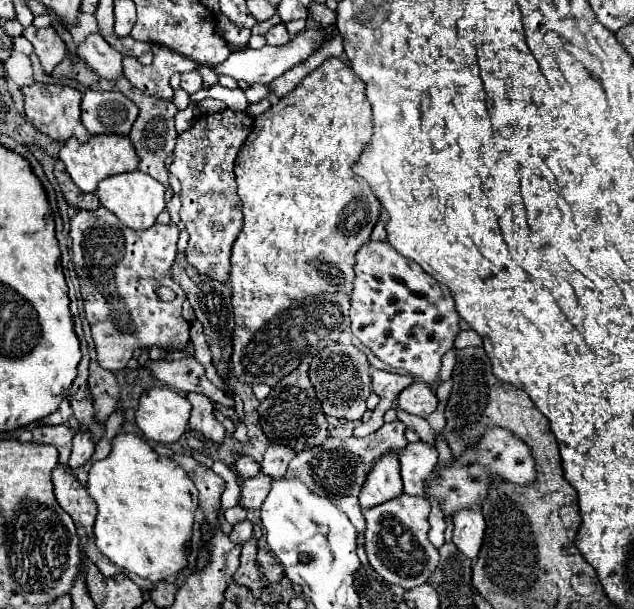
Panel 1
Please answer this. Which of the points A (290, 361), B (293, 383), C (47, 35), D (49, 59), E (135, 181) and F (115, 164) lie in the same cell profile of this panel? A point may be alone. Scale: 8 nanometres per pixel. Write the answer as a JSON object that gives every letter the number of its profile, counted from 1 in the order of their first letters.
{"A":1,"B":2,"C":3,"D":3,"E":4,"F":5}

